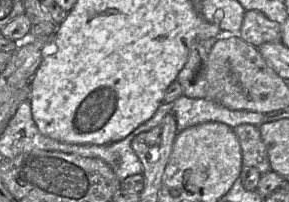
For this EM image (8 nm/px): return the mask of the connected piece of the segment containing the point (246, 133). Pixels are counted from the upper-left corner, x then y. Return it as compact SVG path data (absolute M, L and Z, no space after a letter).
M241 124L233 128L241 147L242 166L254 167L260 174L272 170L267 148L256 125Z

